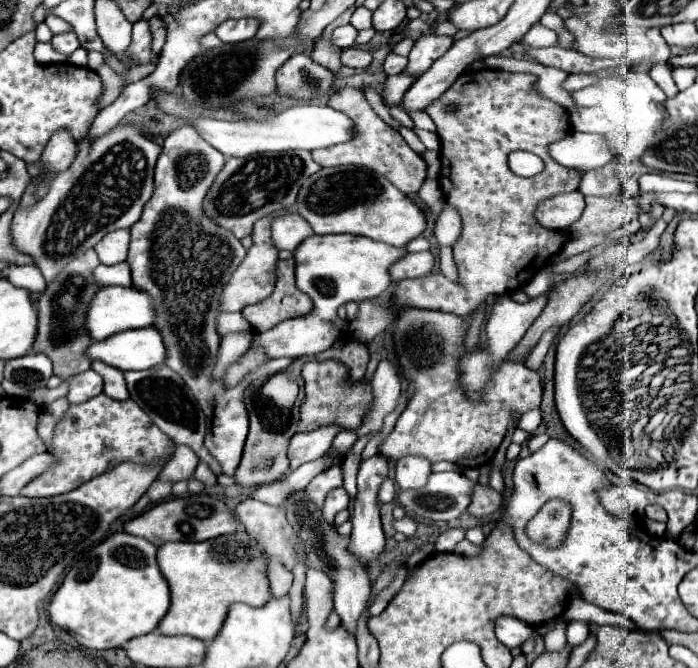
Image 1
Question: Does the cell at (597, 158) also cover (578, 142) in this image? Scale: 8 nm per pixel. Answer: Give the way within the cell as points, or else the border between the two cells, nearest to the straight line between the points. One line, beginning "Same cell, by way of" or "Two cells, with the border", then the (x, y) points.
Same cell, by way of (588, 152)

